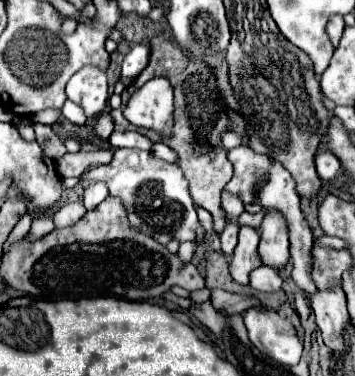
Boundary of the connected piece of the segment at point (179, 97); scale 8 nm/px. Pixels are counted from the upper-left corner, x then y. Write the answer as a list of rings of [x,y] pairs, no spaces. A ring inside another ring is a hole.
[[[164,36],[152,38],[152,54],[150,54],[148,66],[122,92],[121,107],[117,110],[112,110],[110,114],[114,119],[114,130],[138,131],[148,136],[152,142],[164,142],[166,146],[170,146],[172,150],[178,152],[178,156],[180,156],[178,166],[182,166],[184,176],[190,182],[192,200],[212,214],[214,232],[220,234],[224,230],[224,226],[228,224],[226,214],[224,214],[224,210],[220,206],[220,192],[224,190],[224,186],[232,178],[232,164],[226,158],[226,150],[220,146],[220,134],[230,128],[230,122],[226,118],[226,104],[224,104],[224,100],[222,100],[220,92],[218,92],[214,74],[198,74],[198,68],[188,68],[188,64],[190,64],[190,58],[186,58],[186,54],[180,48],[178,50],[170,50],[170,40],[166,40]],[[156,76],[168,78],[172,88],[174,88],[174,126],[172,126],[172,134],[164,139],[161,139],[159,134],[151,130],[130,124],[123,115],[123,110],[128,104],[130,96],[138,88],[142,88],[150,78],[156,78]]]

